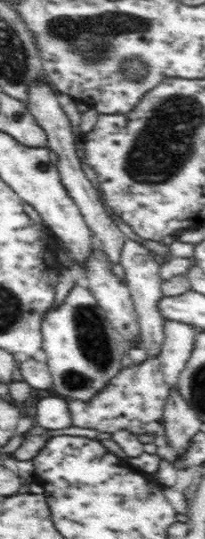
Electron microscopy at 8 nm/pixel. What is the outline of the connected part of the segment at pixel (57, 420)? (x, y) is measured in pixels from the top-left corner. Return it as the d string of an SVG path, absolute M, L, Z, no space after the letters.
M49 396L35 404L36 423L43 429L65 429L71 427L71 414L64 398Z

